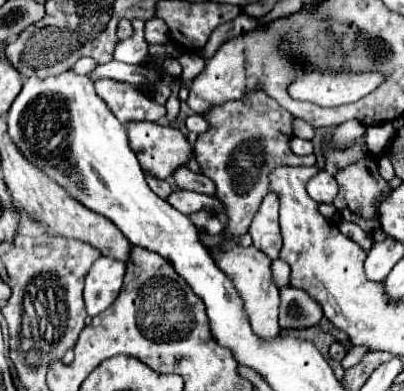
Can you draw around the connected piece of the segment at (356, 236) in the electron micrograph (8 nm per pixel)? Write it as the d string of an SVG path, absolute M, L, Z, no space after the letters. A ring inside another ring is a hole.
M342 221L340 225L338 225L338 229L346 235L346 237L350 237L352 241L356 241L364 251L368 251L370 247L372 247L372 239L358 227L358 225L354 225L354 223L348 223L348 221Z

